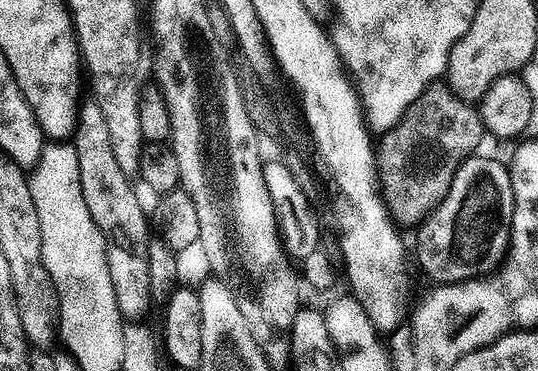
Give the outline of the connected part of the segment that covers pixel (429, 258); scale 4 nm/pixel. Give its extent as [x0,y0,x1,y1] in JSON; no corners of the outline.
[416,156,513,284]

